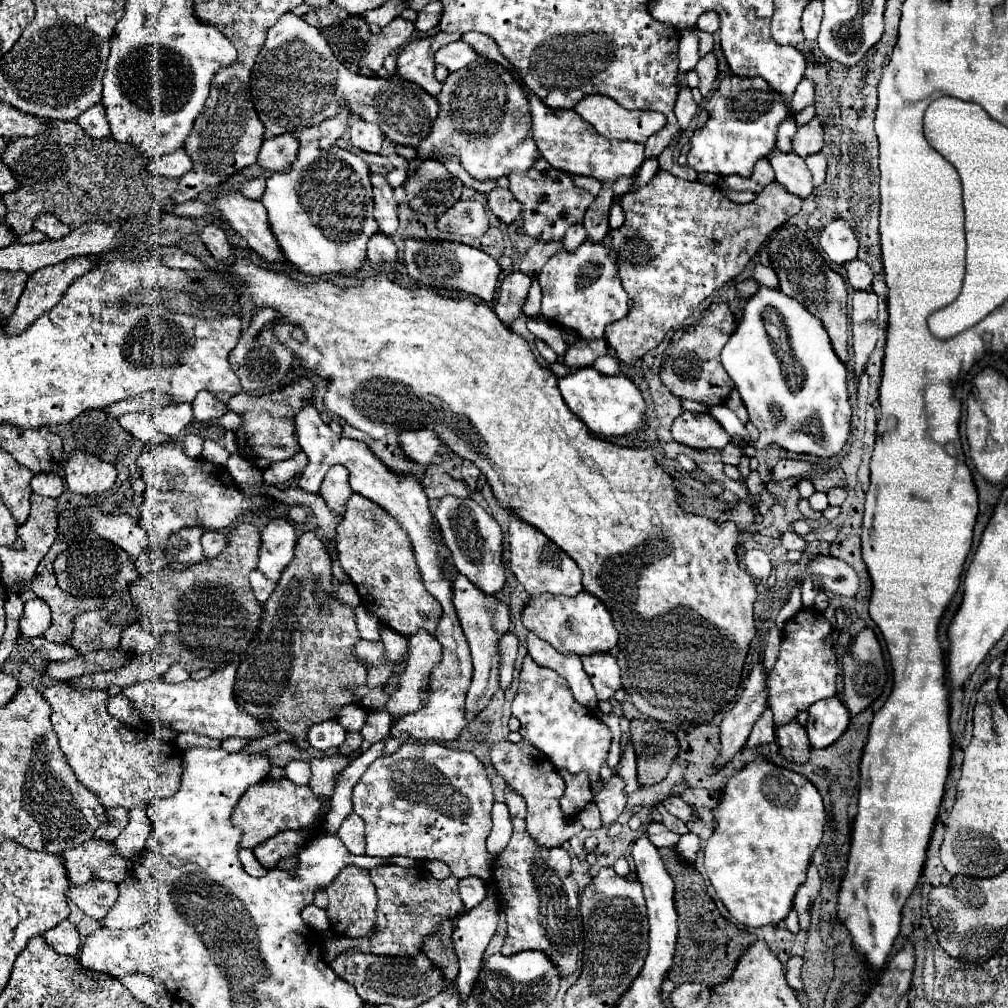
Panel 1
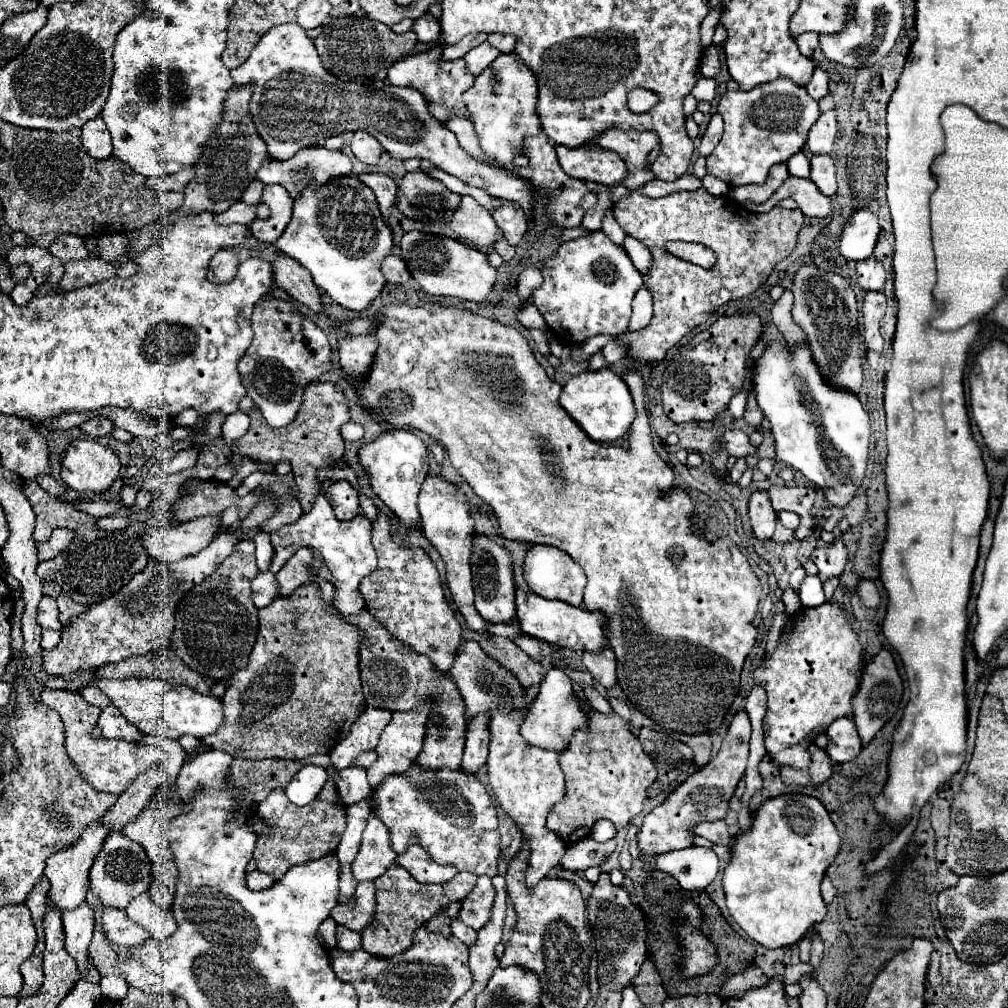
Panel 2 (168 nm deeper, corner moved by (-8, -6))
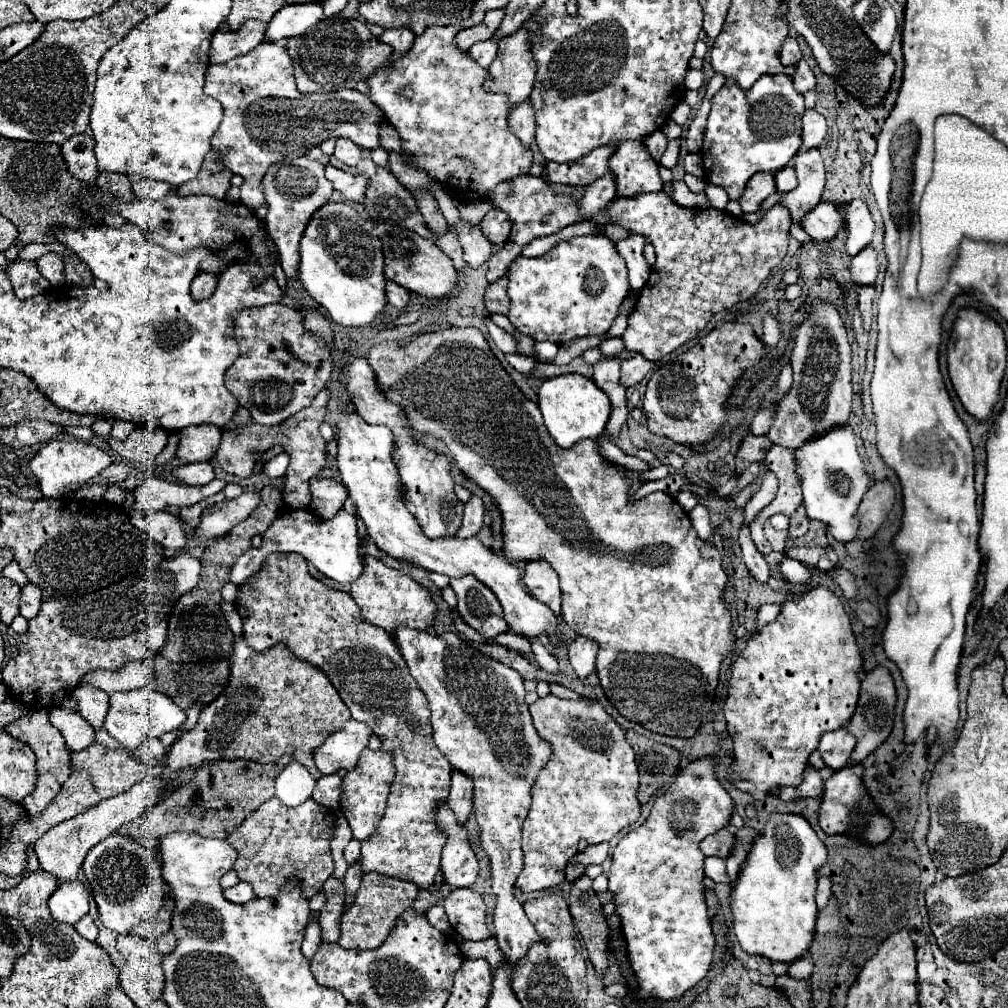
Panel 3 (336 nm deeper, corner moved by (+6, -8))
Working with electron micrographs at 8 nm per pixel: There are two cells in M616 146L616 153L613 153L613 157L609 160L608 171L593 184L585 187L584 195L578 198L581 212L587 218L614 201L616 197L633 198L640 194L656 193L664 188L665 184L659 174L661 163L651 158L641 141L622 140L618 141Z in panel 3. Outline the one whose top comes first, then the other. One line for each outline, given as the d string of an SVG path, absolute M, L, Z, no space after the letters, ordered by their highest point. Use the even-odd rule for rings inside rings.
M622 140L616 146L608 171L616 178L618 197L633 198L664 188L659 174L661 163L651 158L641 141Z
M606 171L605 174L601 175L601 178L597 178L584 190L585 193L578 198L578 203L581 212L587 218L618 197L616 178L612 171Z

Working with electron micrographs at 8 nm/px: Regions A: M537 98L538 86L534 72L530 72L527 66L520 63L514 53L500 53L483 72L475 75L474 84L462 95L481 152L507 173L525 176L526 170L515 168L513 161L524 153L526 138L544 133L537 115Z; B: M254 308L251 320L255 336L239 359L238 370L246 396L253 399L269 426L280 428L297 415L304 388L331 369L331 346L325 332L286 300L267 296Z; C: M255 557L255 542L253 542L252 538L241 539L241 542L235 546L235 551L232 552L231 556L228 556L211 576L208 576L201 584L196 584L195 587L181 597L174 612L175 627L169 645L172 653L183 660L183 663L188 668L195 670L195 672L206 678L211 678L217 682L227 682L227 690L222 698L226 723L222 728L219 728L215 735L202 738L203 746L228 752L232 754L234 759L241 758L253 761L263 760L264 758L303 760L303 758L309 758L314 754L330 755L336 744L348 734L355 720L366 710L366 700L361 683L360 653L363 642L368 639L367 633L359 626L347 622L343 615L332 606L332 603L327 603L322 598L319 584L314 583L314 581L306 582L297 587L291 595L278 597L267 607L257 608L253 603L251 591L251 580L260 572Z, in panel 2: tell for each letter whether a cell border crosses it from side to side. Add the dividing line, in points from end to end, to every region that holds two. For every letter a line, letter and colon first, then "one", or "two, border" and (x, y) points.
A: one
B: one
C: two, border (260, 608), (257, 612), (258, 631), (246, 666), (239, 669), (226, 681)

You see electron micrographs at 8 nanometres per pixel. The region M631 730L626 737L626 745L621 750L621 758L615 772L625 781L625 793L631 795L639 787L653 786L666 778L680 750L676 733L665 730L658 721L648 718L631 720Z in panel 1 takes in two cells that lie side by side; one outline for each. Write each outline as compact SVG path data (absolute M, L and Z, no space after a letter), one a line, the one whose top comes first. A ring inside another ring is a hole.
M648 718L631 720L629 736L636 752L639 787L653 786L666 778L680 750L676 733Z
M629 735L626 737L626 745L621 750L621 758L615 772L625 781L625 793L631 795L639 789L639 783L636 775L636 752Z

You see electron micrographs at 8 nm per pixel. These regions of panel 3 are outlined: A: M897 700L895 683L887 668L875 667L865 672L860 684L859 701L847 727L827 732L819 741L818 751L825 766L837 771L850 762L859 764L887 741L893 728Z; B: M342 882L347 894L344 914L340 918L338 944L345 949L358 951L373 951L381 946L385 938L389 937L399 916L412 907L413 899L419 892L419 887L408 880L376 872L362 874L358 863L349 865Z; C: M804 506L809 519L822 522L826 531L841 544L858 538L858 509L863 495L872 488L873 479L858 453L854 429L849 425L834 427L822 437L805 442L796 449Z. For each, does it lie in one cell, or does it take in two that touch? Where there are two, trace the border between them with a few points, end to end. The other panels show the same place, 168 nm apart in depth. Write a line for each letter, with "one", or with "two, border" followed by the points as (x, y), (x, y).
A: two, border (846, 727), (855, 738), (855, 744), (849, 758), (851, 761)
B: two, border (362, 874), (351, 903), (344, 911)
C: one

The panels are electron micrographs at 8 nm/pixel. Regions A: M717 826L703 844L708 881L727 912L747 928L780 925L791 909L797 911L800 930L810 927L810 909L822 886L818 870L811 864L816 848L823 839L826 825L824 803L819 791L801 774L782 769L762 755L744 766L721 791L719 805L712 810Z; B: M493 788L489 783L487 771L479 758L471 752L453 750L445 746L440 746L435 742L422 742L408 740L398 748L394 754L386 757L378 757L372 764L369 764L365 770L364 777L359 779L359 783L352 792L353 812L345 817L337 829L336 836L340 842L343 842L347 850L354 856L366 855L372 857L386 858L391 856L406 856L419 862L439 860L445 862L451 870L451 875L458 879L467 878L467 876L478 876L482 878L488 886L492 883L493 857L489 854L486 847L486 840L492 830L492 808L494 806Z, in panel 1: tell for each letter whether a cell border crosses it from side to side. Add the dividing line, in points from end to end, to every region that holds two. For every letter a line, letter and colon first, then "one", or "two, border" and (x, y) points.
A: two, border (810, 863), (804, 880), (796, 889), (793, 899), (794, 908)
B: two, border (353, 812), (363, 820), (365, 854)

